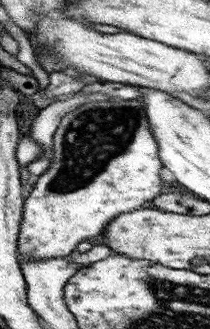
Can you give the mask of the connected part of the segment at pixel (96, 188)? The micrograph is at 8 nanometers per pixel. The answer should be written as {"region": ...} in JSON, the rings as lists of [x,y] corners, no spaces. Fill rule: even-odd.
{"region":[[[141,98],[87,101],[77,105],[61,117],[52,143],[53,156],[48,170],[35,177],[29,193],[23,198],[17,235],[17,255],[22,259],[63,258],[75,251],[80,241],[102,233],[113,217],[147,206],[149,200],[165,190],[158,174],[163,166]]]}

